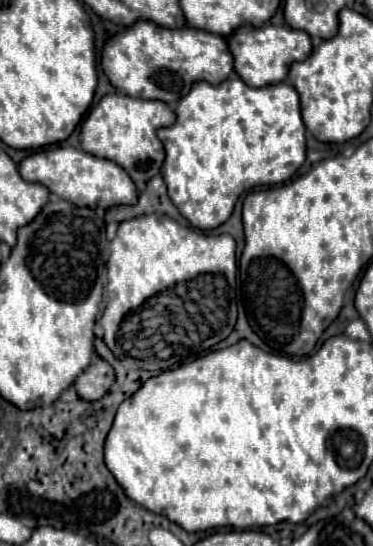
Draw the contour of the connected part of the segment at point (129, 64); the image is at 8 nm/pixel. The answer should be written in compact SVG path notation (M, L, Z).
M136 20L124 32L108 38L100 62L104 74L118 92L134 98L160 100L170 106L188 94L192 80L218 84L234 70L234 58L222 36L188 26L170 30L148 20Z

